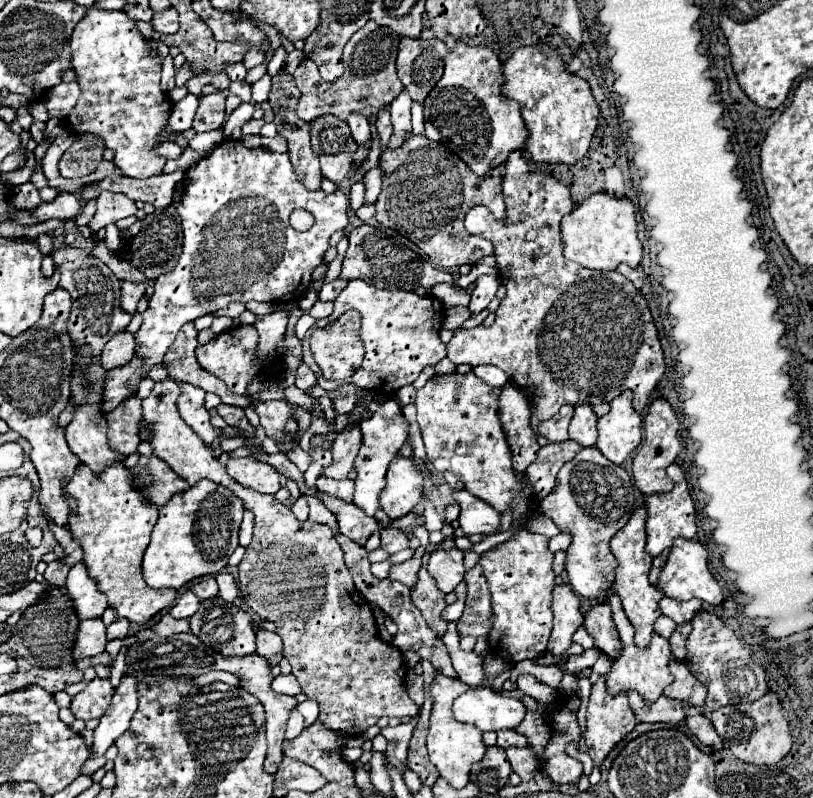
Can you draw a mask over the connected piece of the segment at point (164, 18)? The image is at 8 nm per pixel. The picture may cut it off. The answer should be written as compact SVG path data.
M169 6L167 10L155 12L151 24L153 24L153 28L155 28L157 32L163 32L163 34L173 34L173 32L177 32L177 30L179 30L179 14L175 12L175 6Z

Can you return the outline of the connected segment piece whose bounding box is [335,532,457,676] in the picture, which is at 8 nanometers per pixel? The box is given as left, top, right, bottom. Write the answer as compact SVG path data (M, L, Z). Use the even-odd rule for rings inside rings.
M341 532L335 534L335 540L339 542L339 546L343 548L345 552L345 564L353 576L353 582L357 586L357 590L361 592L361 596L369 602L375 602L399 628L399 632L393 636L393 644L395 648L399 648L401 652L405 650L411 650L415 654L419 654L423 660L429 660L435 668L439 668L445 676L457 676L453 666L451 666L451 658L449 658L449 652L445 648L445 644L435 636L435 632L431 632L431 628L427 628L427 622L423 620L423 614L419 614L419 610L415 608L415 604L411 602L411 596L409 596L409 588L401 582L391 582L391 580L377 580L369 566L371 562L367 560L367 552L363 546L355 544L353 540L345 538Z

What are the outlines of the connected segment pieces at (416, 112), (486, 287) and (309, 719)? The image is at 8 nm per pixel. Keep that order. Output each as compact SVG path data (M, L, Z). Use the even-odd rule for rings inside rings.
M413 104L411 114L413 114L413 134L423 134L423 106Z
M486 274L480 276L476 281L475 289L471 294L468 308L472 316L486 309L500 286L500 278L497 275Z
M305 700L303 704L299 704L299 710L301 710L301 714L305 716L305 724L307 724L307 726L309 726L309 724L313 724L313 722L317 720L317 716L319 716L317 704L315 704L315 702L311 702L311 700Z

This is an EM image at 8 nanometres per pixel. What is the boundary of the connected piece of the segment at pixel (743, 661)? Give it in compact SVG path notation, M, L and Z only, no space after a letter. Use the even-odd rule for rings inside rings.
M697 612L695 620L691 620L693 630L687 638L687 668L693 672L693 676L705 684L707 688L707 700L703 710L711 712L719 706L727 704L739 704L739 702L751 702L757 700L767 692L767 672L759 664L755 652L745 646L733 630L729 630L723 620L713 612Z

